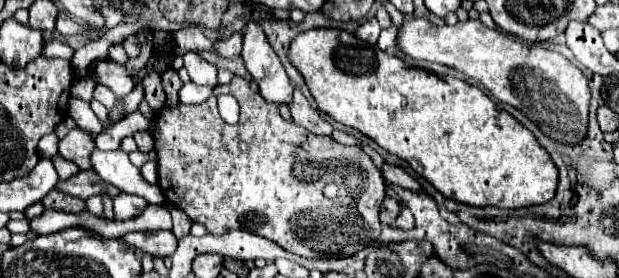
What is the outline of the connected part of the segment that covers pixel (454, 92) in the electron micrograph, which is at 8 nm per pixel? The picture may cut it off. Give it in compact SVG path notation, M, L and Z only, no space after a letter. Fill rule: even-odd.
M310 29L300 33L288 49L288 59L302 73L322 113L360 131L388 153L408 161L410 167L444 197L472 207L494 205L502 209L542 205L554 197L558 169L550 155L526 127L478 87L456 77L438 77L430 71L408 67L400 57L384 53L378 45L360 41L346 29Z

